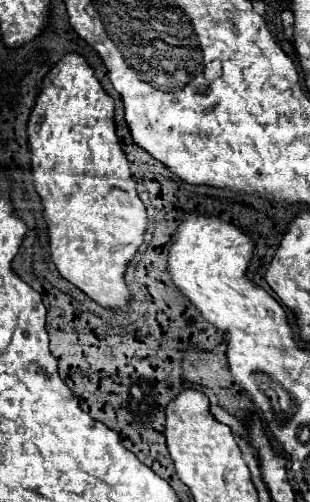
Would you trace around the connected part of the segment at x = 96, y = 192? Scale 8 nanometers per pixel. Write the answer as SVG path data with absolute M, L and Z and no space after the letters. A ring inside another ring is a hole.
M67 53L55 63L41 81L35 107L27 121L31 147L31 171L35 189L43 201L43 213L49 225L51 259L61 277L85 291L103 307L125 311L131 293L125 285L125 267L143 243L147 227L145 205L137 195L129 161L119 145L113 123L113 97L107 95L93 75L93 67L79 53Z

